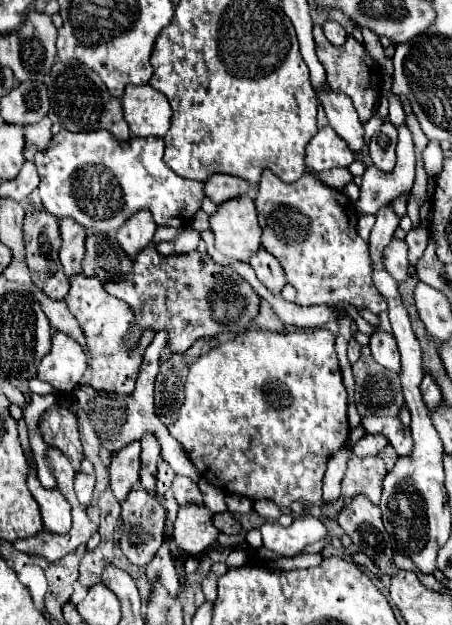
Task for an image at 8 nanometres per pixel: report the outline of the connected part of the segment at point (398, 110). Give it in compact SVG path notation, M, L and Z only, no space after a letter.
M384 92L384 94L386 94L386 98L390 100L390 116L388 116L388 120L390 120L394 126L404 124L404 108L402 108L398 96L394 96L394 94L390 94L390 92Z

